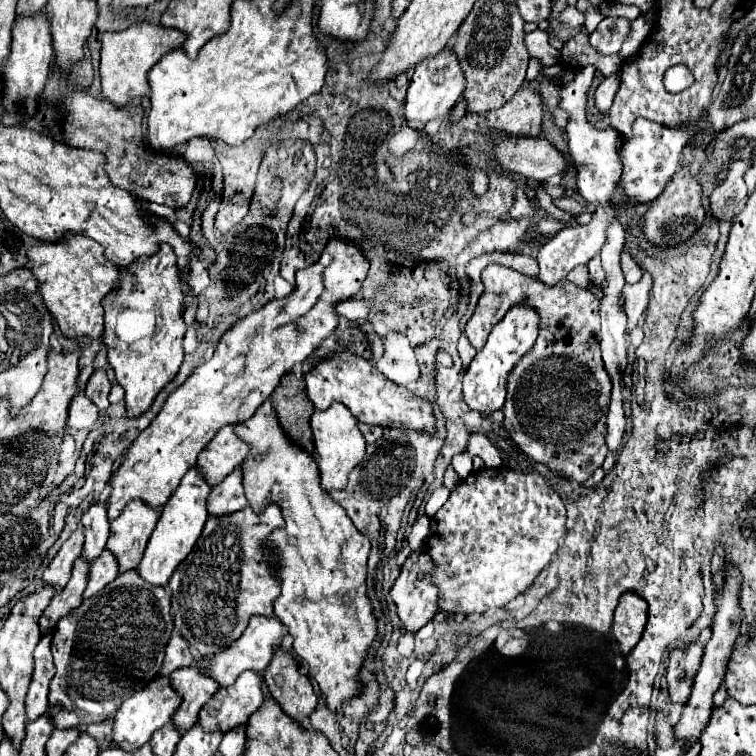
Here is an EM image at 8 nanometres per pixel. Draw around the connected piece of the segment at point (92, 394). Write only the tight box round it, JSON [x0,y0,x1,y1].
[86,369,110,411]

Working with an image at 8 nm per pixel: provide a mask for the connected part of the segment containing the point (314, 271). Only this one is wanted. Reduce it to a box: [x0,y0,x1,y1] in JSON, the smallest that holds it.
[106,237,370,519]

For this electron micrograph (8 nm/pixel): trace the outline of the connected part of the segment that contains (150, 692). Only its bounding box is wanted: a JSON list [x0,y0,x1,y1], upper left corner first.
[112,679,180,751]

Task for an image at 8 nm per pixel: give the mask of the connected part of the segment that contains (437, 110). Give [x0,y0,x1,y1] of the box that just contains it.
[404,51,464,131]

